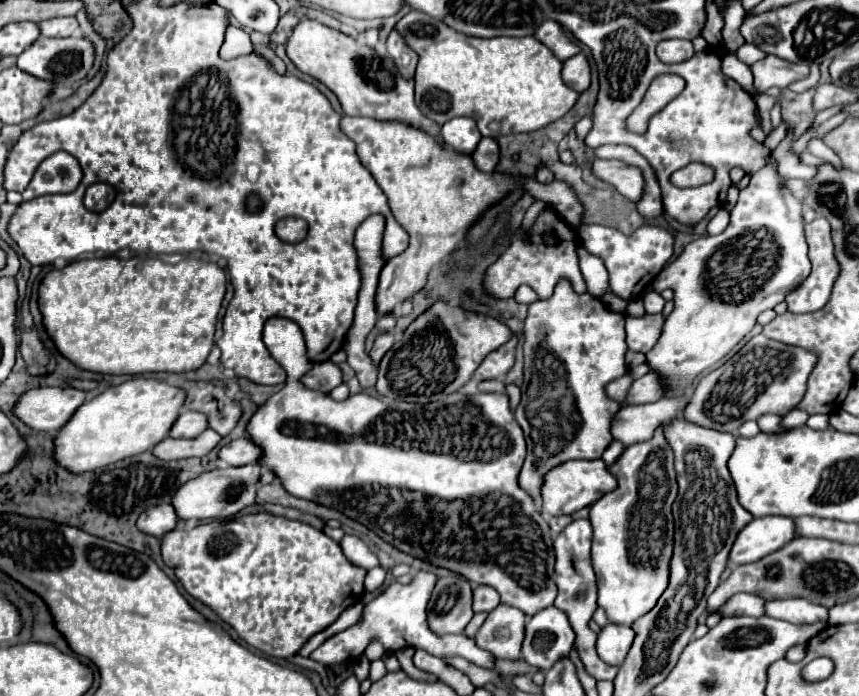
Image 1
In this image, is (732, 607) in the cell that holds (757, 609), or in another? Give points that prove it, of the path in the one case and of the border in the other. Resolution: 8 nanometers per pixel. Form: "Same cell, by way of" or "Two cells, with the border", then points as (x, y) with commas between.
Same cell, by way of (745, 603)

